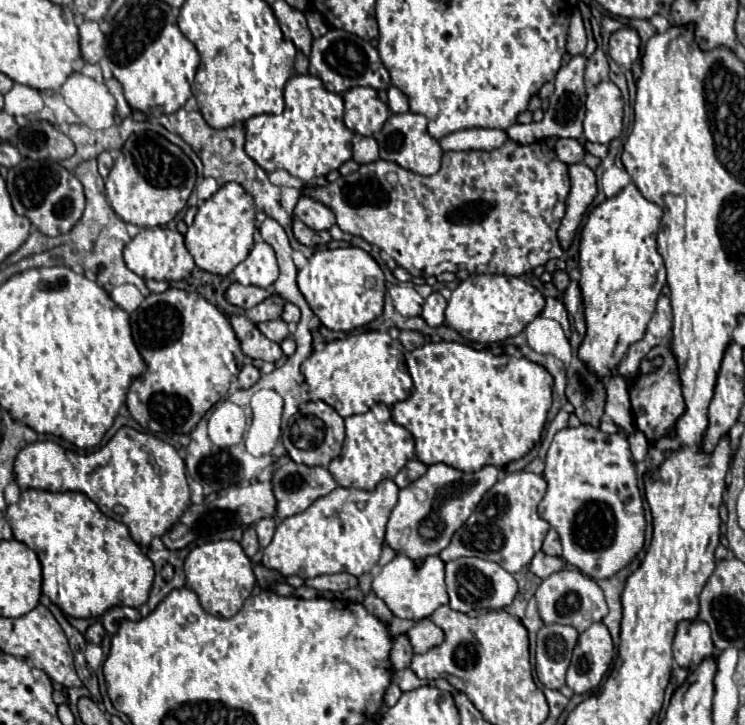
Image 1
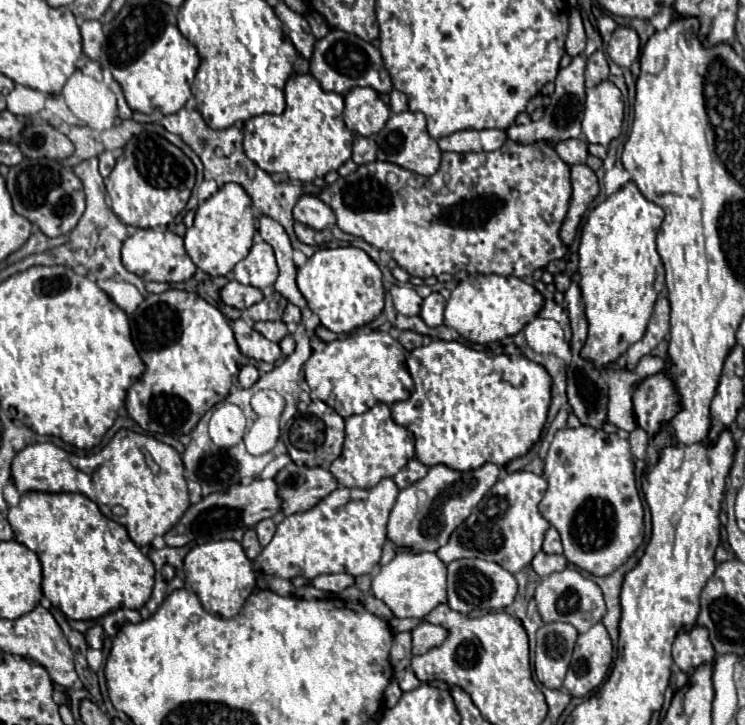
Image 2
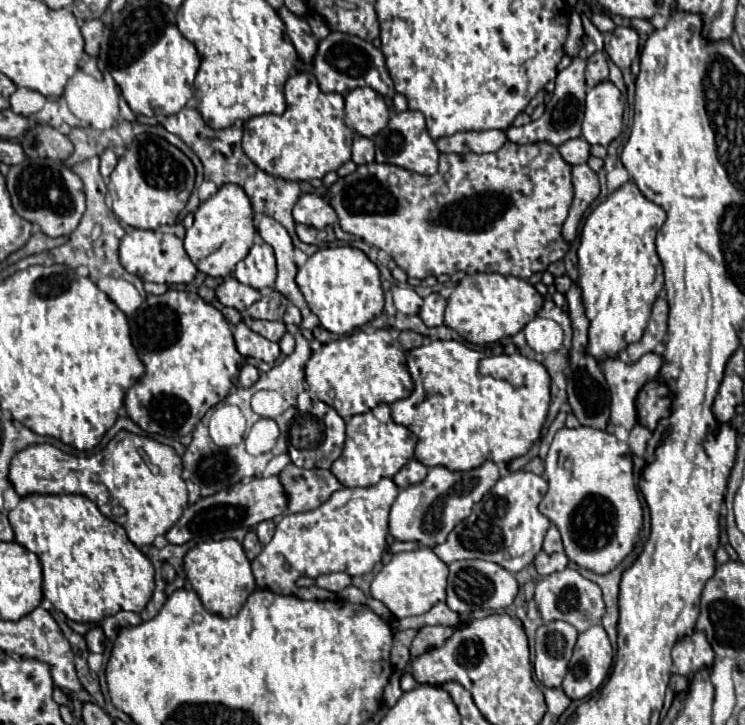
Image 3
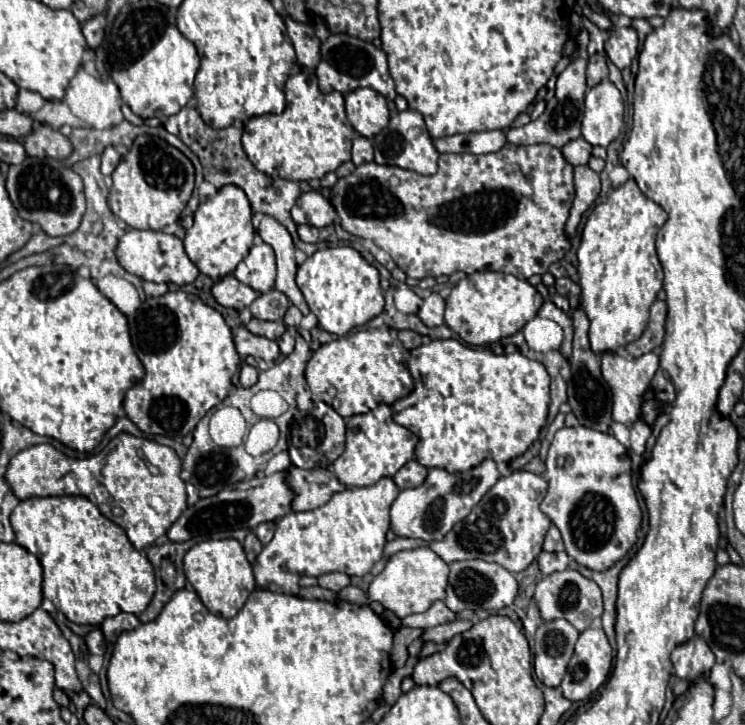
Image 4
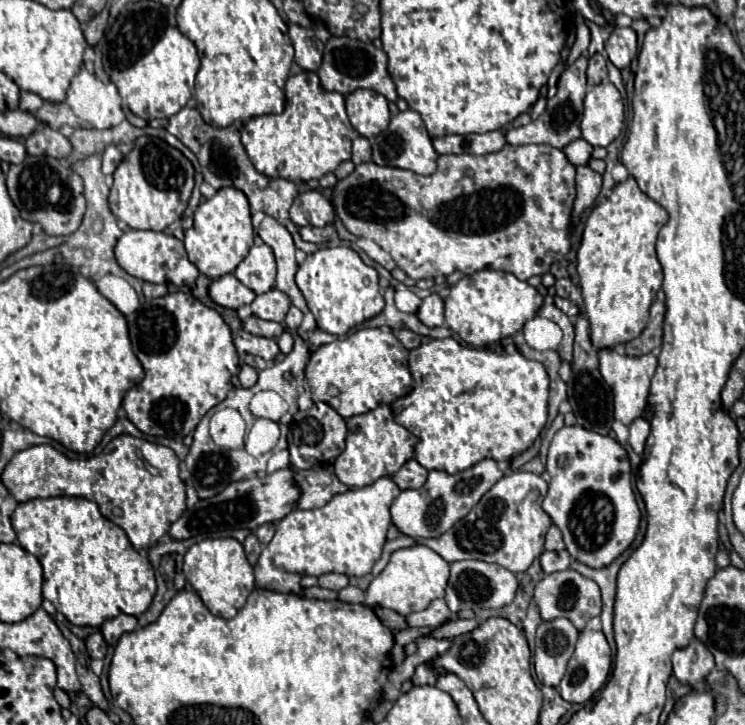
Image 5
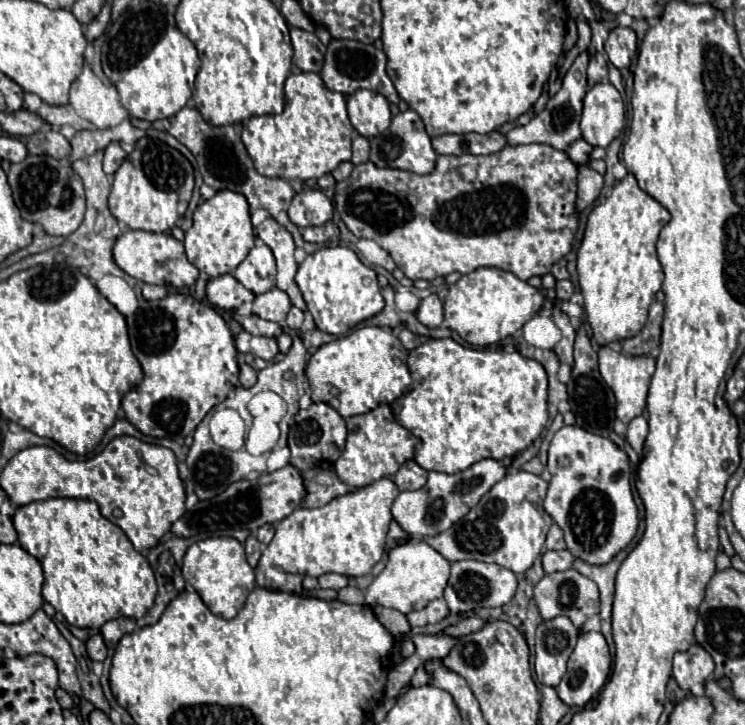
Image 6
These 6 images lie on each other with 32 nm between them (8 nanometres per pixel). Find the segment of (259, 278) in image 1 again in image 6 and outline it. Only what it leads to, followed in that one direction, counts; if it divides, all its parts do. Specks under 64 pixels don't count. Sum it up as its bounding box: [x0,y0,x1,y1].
[232,244,276,294]

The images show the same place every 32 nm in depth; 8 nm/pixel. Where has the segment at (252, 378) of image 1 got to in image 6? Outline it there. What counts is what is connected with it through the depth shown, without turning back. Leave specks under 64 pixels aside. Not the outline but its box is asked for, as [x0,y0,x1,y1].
[240,364,256,388]

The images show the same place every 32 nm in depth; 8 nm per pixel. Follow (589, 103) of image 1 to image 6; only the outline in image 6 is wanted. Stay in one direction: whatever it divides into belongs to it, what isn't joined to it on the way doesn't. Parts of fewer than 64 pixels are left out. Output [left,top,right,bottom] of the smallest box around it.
[580,84,624,148]

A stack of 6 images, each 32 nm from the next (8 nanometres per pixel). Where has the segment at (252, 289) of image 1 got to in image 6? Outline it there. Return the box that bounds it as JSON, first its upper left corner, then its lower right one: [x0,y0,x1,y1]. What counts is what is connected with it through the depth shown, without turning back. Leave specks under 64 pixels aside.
[206,274,254,310]

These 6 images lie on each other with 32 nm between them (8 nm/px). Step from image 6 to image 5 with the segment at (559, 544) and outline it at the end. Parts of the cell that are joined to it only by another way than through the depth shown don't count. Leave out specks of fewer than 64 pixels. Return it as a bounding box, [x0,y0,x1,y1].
[546,524,564,550]

